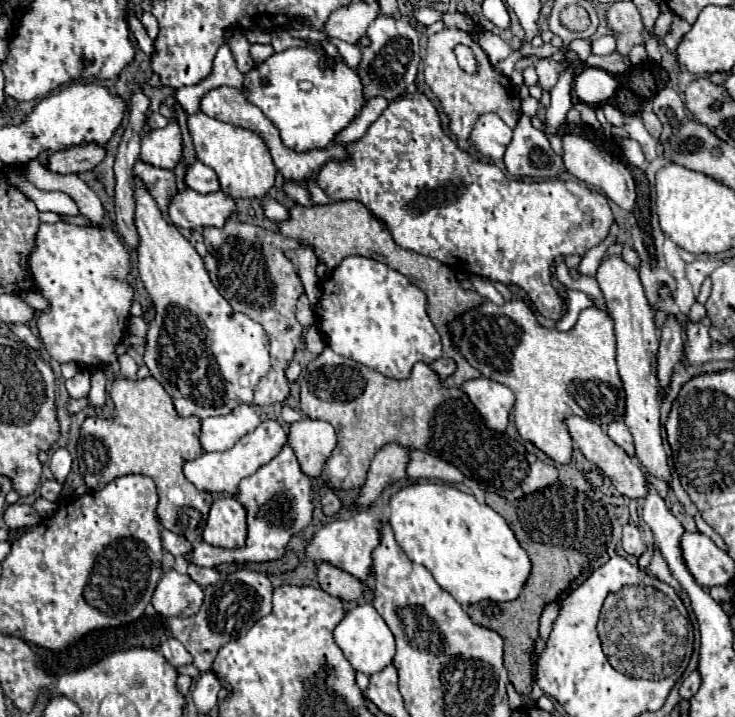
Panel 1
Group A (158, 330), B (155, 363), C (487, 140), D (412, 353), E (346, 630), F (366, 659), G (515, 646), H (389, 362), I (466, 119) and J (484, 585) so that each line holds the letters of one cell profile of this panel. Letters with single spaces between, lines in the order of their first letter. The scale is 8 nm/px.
A B
C
D H
E F
G
I
J

